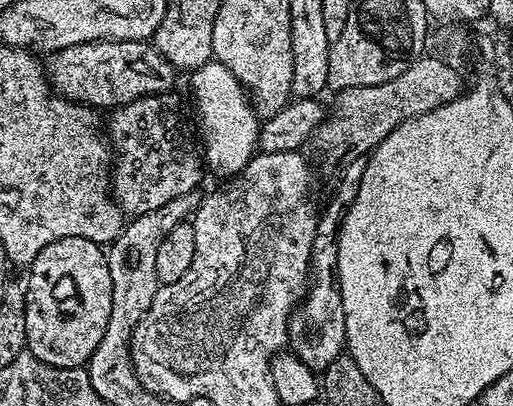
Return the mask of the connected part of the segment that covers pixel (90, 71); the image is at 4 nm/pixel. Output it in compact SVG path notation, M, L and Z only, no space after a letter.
M83 43L66 47L63 51L51 52L46 59L46 74L53 92L73 103L82 103L93 109L99 108L100 99L108 99L111 95L117 95L117 100L127 101L155 94L158 87L152 83L131 83L136 75L135 65L128 56L112 47L115 46Z

